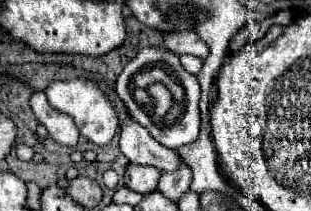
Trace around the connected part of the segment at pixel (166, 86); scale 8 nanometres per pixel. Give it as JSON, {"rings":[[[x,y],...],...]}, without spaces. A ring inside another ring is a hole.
{"rings":[[[142,48],[130,64],[120,72],[116,86],[116,94],[124,100],[132,116],[166,148],[178,150],[180,146],[194,142],[198,138],[200,128],[200,84],[198,78],[184,70],[180,58],[174,52],[166,52],[166,48]]]}

